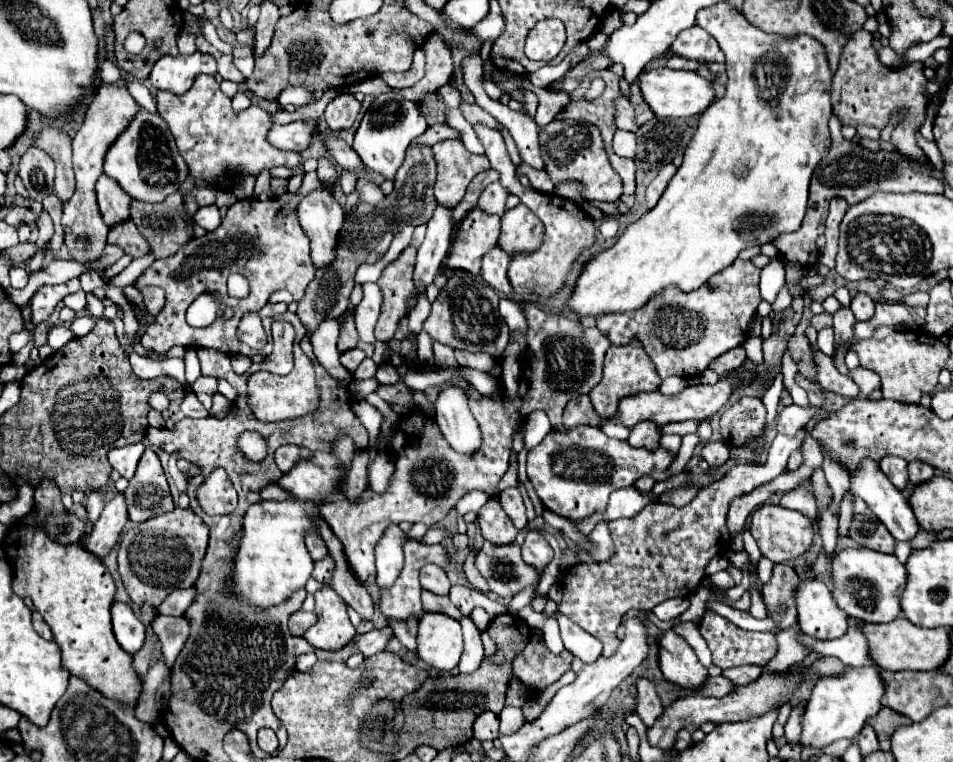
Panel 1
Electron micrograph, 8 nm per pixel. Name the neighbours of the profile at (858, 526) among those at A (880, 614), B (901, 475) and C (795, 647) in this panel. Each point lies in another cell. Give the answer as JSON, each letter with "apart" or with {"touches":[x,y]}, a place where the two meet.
{"A":{"touches":[877,551]},"B":"apart","C":"apart"}

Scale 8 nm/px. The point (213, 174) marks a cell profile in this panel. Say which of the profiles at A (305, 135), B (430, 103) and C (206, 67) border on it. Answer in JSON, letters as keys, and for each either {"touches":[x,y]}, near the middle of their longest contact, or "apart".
{"A":{"touches":[276,146]},"B":"apart","C":{"touches":[188,88]}}

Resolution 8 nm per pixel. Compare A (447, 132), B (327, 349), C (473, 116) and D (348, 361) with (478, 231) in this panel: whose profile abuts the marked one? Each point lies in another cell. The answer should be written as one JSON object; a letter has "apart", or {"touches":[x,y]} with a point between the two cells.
{"A":"apart","B":"apart","C":"apart","D":"apart"}

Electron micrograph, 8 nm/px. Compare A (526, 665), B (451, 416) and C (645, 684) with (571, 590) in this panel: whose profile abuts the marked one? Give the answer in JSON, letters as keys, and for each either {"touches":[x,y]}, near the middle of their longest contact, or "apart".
{"A":"apart","B":"apart","C":"apart"}

